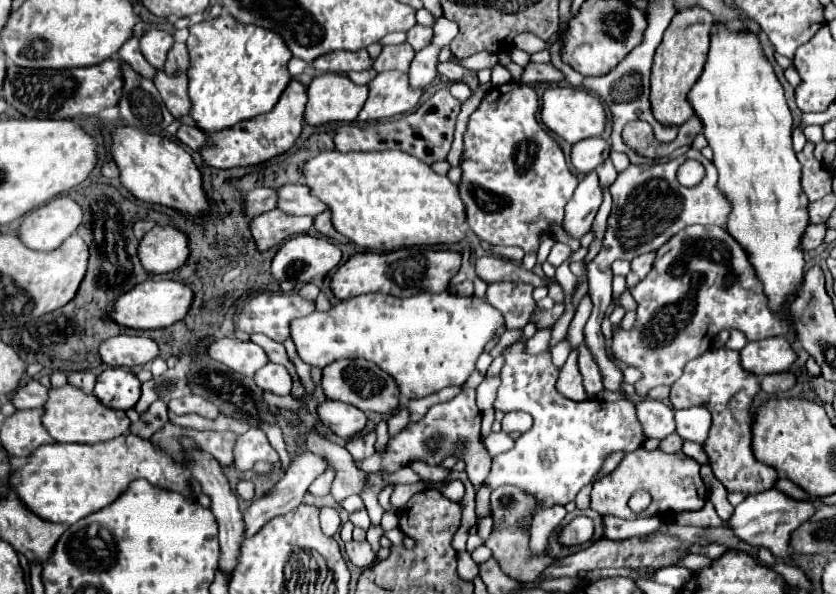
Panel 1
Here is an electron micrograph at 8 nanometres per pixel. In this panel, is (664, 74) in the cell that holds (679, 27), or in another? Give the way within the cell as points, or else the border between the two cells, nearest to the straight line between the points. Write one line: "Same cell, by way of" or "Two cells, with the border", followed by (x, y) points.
Same cell, by way of (678, 46)

